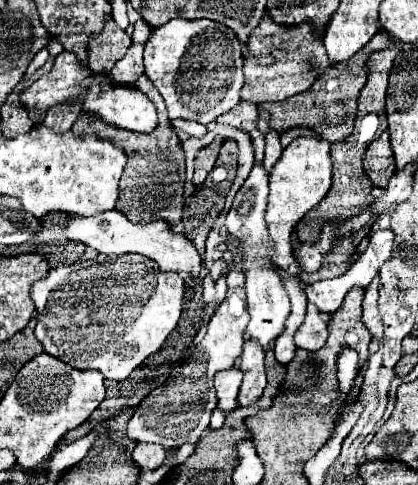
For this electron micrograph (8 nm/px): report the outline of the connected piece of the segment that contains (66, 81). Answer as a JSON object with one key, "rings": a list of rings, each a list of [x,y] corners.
{"rings":[[[62,52],[56,58],[52,72],[48,72],[40,80],[36,80],[26,92],[20,94],[20,98],[28,110],[32,110],[32,108],[48,110],[48,108],[68,102],[68,100],[82,102],[82,112],[96,114],[104,122],[124,128],[124,130],[132,130],[132,132],[152,132],[158,126],[156,106],[150,102],[150,98],[146,94],[142,94],[138,88],[114,84],[108,80],[106,74],[94,74],[90,68],[80,66],[80,62],[70,52]]]}

